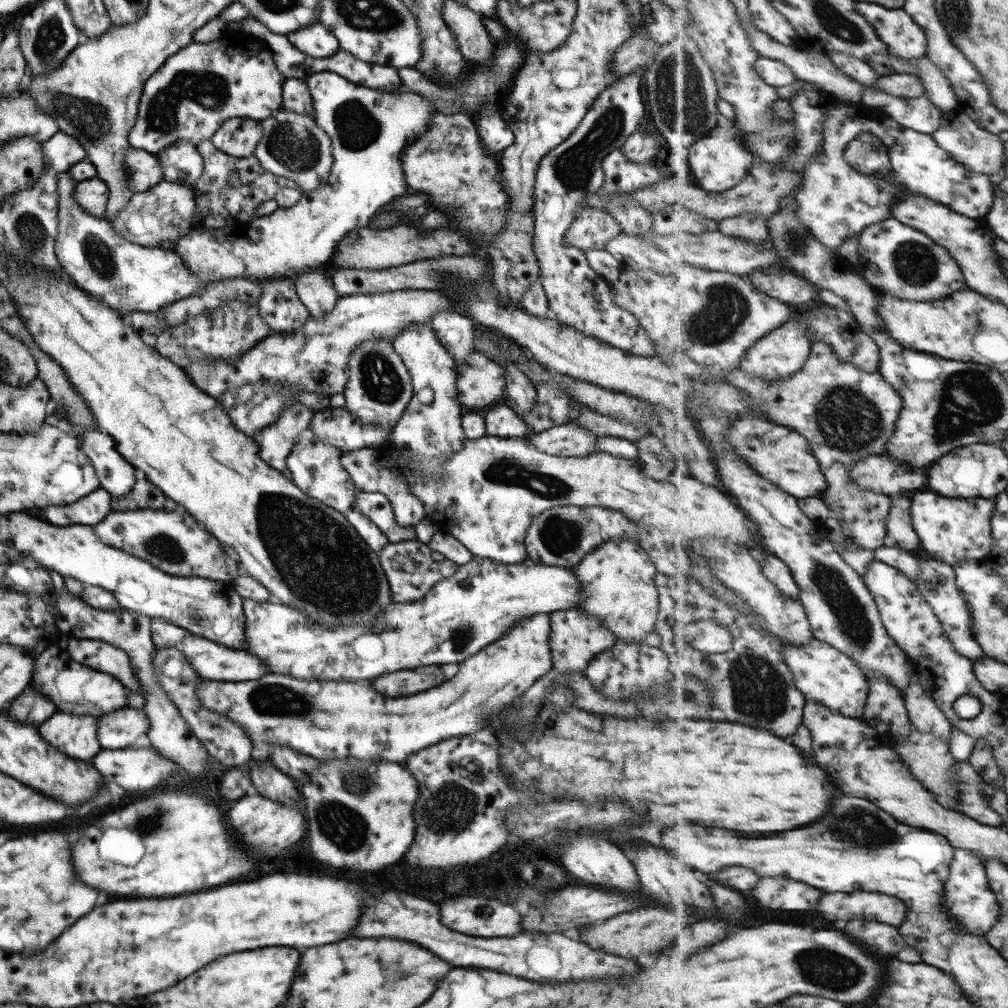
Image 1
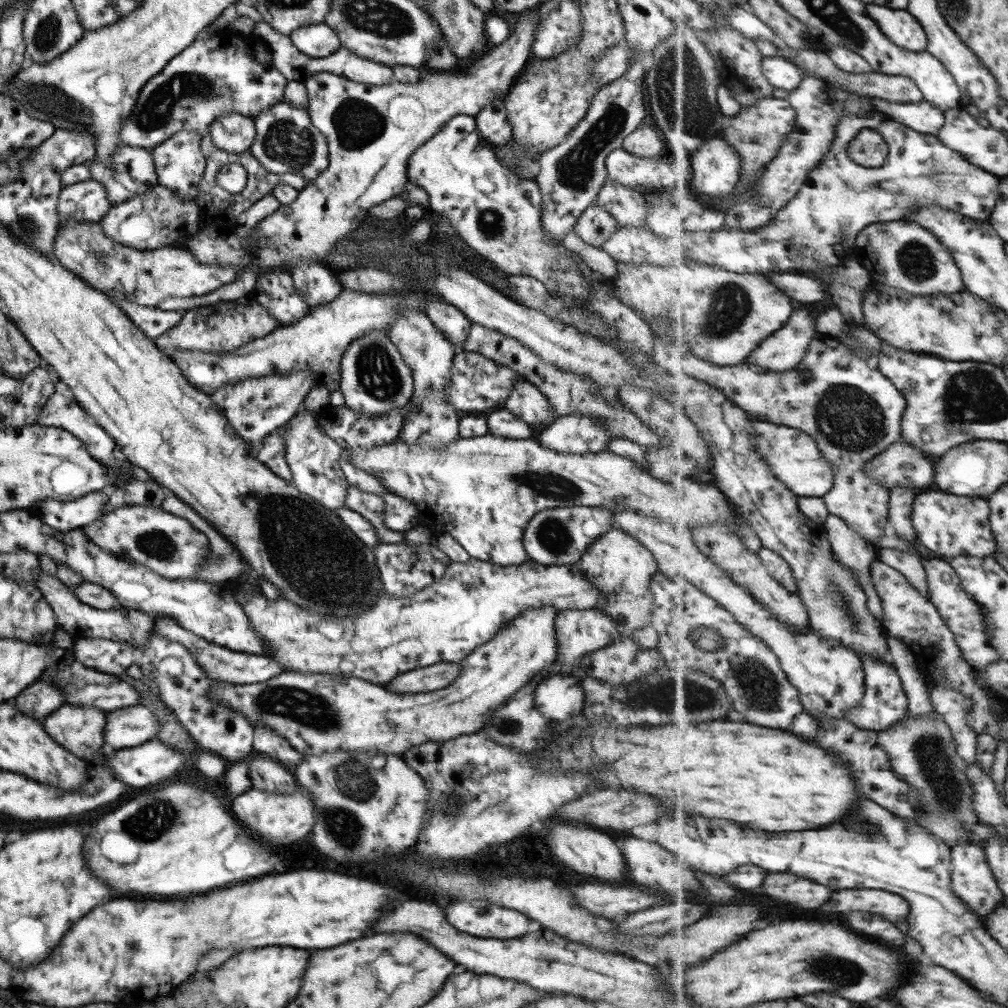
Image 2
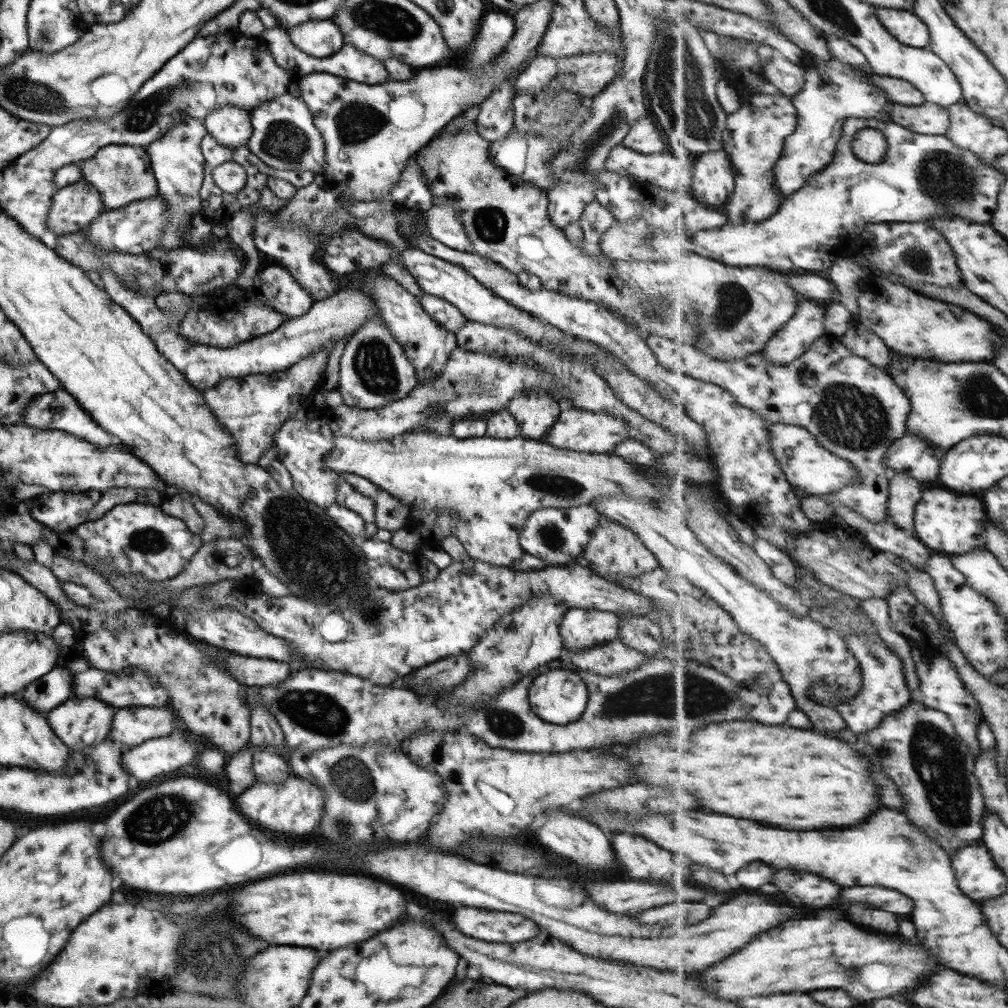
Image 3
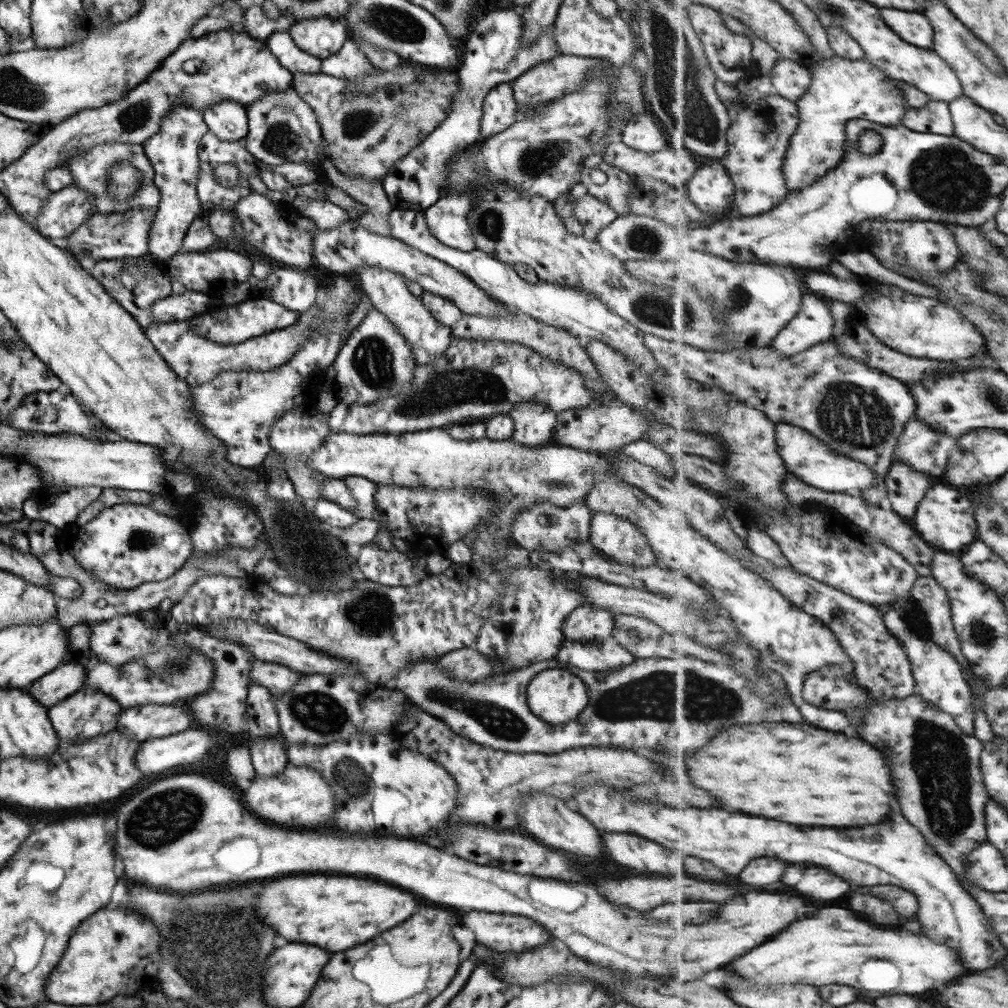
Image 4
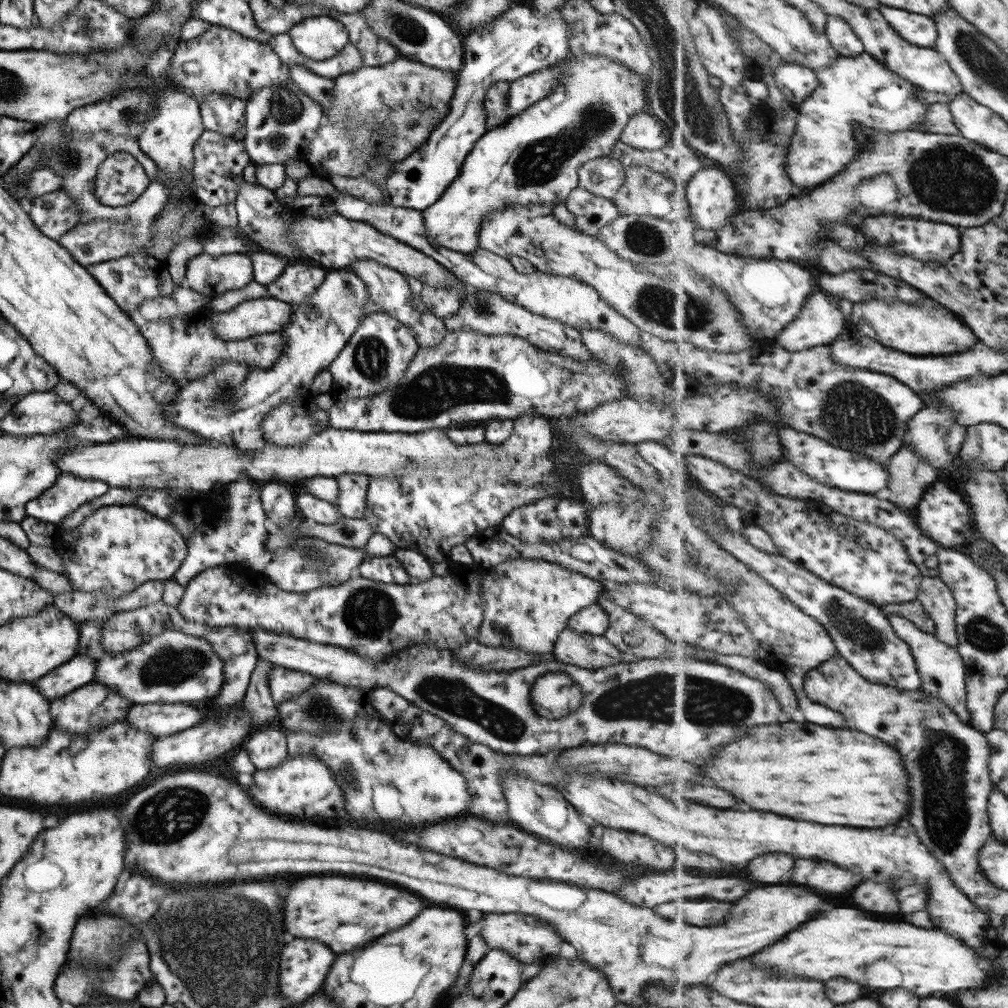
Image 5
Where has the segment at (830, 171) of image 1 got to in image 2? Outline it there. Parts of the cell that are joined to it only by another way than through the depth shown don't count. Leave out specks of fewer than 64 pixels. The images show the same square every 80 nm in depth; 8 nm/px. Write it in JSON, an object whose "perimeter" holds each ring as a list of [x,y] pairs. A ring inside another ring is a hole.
{"perimeter":[[[842,113],[836,135],[837,138],[830,152],[826,154],[826,161],[811,172],[810,178],[795,198],[792,198],[784,209],[779,211],[768,226],[751,231],[733,231],[732,228],[724,227],[715,231],[682,232],[685,237],[691,237],[691,242],[687,247],[690,260],[719,266],[739,274],[748,272],[768,274],[770,271],[806,273],[821,267],[839,266],[849,256],[847,250],[856,244],[857,236],[863,229],[875,223],[906,220],[906,216],[915,209],[940,206],[978,221],[989,220],[991,214],[994,213],[1000,197],[1002,178],[971,163],[965,154],[951,150],[951,147],[947,146],[937,134],[920,133],[903,123],[879,114]],[[863,129],[880,132],[890,146],[888,160],[883,167],[865,167],[850,157],[850,144]]]}

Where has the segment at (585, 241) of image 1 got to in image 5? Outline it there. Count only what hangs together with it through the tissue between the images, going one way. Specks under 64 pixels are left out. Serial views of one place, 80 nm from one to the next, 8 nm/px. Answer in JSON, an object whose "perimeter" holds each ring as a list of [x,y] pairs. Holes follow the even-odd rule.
{"perimeter":[[[577,186],[564,199],[566,209],[574,216],[574,226],[583,234],[595,236],[598,230],[619,215],[607,198],[595,196]]]}

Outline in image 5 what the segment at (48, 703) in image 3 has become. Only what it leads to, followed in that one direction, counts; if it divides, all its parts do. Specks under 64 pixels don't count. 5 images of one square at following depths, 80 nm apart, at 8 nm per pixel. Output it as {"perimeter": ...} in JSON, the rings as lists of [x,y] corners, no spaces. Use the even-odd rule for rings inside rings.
{"perimeter":[[[82,654],[75,655],[32,682],[32,685],[39,694],[51,702],[84,684],[91,683],[94,680],[95,667],[96,662],[92,658]]]}

